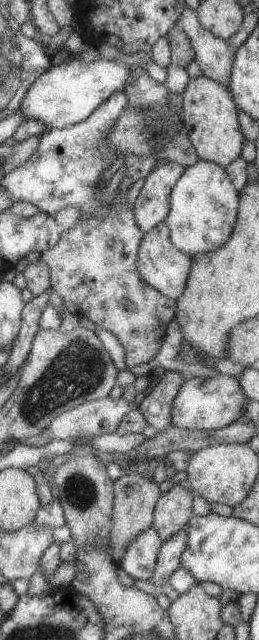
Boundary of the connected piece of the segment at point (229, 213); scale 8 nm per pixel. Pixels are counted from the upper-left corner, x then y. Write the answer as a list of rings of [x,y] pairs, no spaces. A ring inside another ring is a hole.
[[[199,159],[185,167],[172,186],[169,212],[164,220],[173,246],[192,257],[222,245],[235,224],[238,198],[239,193],[222,166]]]

